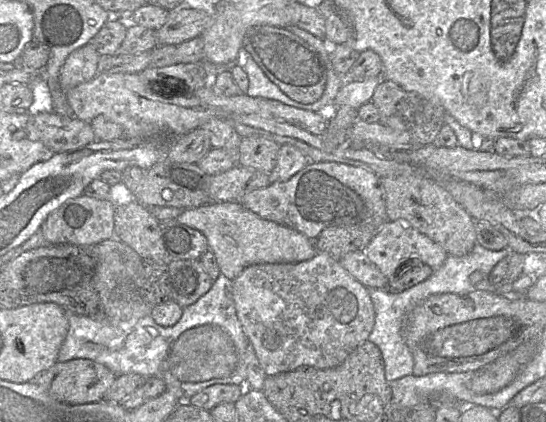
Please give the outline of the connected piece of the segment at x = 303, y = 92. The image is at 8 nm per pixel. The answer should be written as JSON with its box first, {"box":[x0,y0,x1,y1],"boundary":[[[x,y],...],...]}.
{"box":[243,25,330,104],"boundary":[[[257,25],[246,32],[243,47],[265,75],[292,100],[302,104],[312,104],[324,97],[329,87],[330,62],[327,55],[322,55],[304,40],[284,28]]]}

